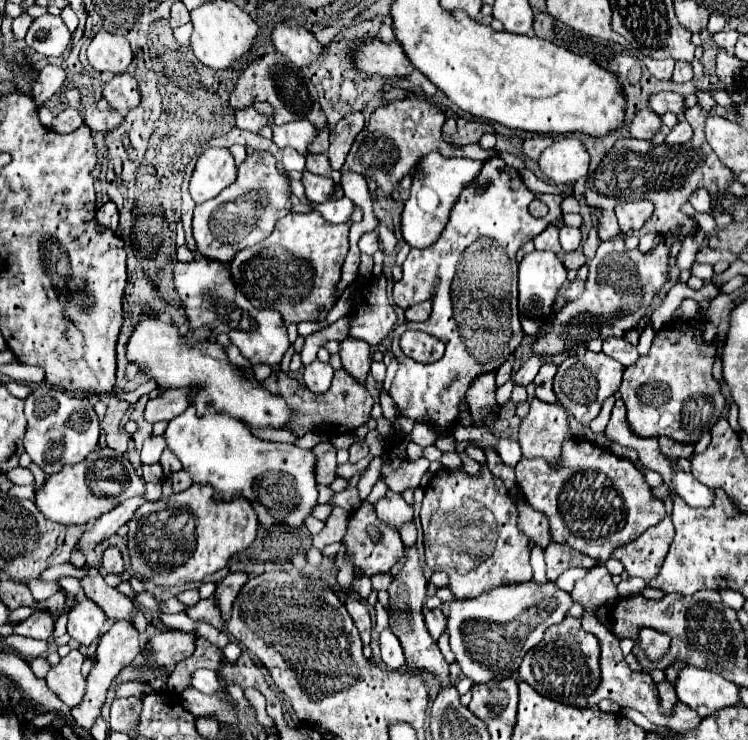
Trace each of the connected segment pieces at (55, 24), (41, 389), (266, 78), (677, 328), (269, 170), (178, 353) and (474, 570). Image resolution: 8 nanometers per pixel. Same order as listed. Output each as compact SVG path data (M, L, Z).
M43 14L35 18L25 36L27 46L47 58L61 56L69 40L71 40L71 32L67 30L63 18L53 16L53 14Z
M39 384L33 386L31 394L25 398L25 418L25 452L35 464L41 466L45 474L57 472L61 464L75 464L77 460L85 460L85 456L97 448L99 420L93 410L93 404L87 398L79 398L59 388Z
M271 50L267 54L263 54L261 58L253 60L239 76L231 96L229 96L229 106L233 110L239 110L239 108L245 108L249 106L251 102L259 102L259 100L265 100L269 104L273 104L275 108L275 116L273 116L273 122L279 126L279 124L287 124L287 122L293 122L293 120L309 120L315 128L317 128L317 137L311 142L307 148L309 154L319 154L319 152L325 152L329 148L329 124L327 124L327 118L319 106L319 98L317 98L317 90L313 88L309 76L297 68L295 64L287 62L279 52Z
M675 322L669 328L663 328L655 334L651 350L647 356L639 358L637 364L625 368L623 382L621 382L621 398L627 408L627 422L631 430L641 438L659 438L669 436L683 444L695 444L703 432L709 432L713 424L725 414L725 398L721 394L719 382L713 378L711 368L715 360L717 344L705 344L701 332L695 328L693 322Z
M253 152L239 166L237 180L221 190L221 194L193 210L193 238L197 252L209 260L231 262L243 248L265 240L279 218L291 210L289 180L275 168L275 156L269 152Z
M155 316L141 318L127 344L127 358L129 362L143 364L149 378L155 380L161 390L187 386L199 388L197 394L191 398L191 404L197 406L199 414L209 404L213 404L219 412L227 412L233 418L247 422L251 428L283 428L291 416L281 396L265 392L265 388L261 388L257 380L241 378L239 368L229 364L223 346L203 342L199 346L189 348L187 344L181 344L177 326L167 324Z
M487 466L479 470L479 474L469 476L463 470L441 468L425 486L425 498L421 506L421 524L425 534L425 562L431 570L443 570L449 576L447 588L455 598L477 596L477 592L485 592L485 588L497 588L497 584L511 582L527 582L533 578L529 564L529 540L517 528L517 504L509 496L503 480L493 476Z

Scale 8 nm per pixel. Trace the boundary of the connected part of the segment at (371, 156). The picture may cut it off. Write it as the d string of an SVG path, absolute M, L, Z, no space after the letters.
M411 96L411 98L383 104L371 114L369 124L355 138L355 144L345 160L345 166L357 174L371 176L385 190L385 194L391 194L395 186L399 184L399 180L405 174L413 172L413 168L417 166L417 160L421 160L421 156L427 156L433 150L445 152L445 156L465 156L465 158L481 160L481 162L491 158L493 152L483 150L479 144L469 144L461 148L445 144L441 140L443 124L445 124L445 114L423 98Z

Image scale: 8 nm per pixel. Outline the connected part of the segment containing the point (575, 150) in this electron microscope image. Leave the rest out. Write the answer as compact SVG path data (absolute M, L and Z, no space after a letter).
M561 138L543 150L539 168L555 184L577 182L589 170L589 154L579 138Z

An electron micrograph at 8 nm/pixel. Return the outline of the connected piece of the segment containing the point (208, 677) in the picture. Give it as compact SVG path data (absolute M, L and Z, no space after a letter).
M195 670L195 682L193 682L193 688L203 692L203 694L209 694L213 690L219 688L219 680L217 680L217 674L213 670Z

